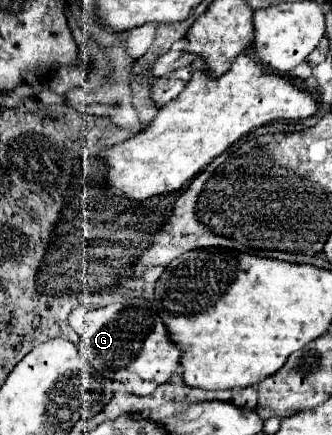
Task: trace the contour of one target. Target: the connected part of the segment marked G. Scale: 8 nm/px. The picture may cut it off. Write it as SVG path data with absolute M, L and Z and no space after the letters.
M133 299L101 309L79 307L69 315L71 327L79 333L79 353L105 379L121 381L133 395L151 395L179 369L181 351L169 341L167 329L149 301Z

